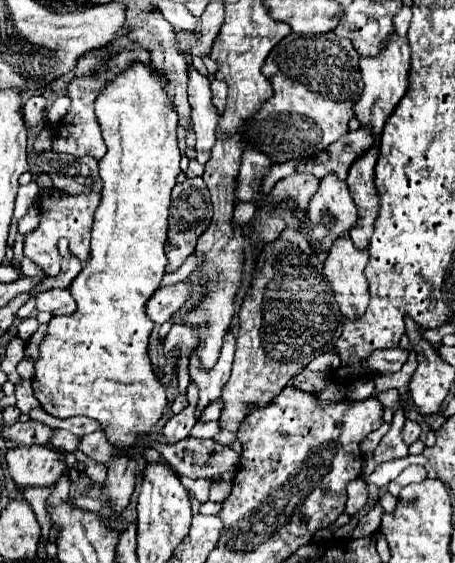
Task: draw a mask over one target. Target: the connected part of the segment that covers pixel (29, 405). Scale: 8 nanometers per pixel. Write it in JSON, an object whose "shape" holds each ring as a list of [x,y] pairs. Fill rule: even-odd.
{"shape":[[[22,380],[20,384],[16,384],[16,406],[20,408],[22,414],[30,414],[30,410],[40,406],[40,402],[34,398],[30,380]]]}

